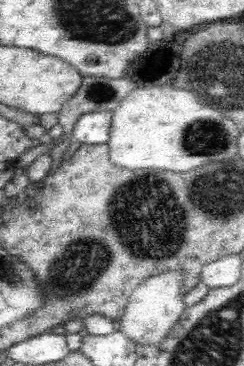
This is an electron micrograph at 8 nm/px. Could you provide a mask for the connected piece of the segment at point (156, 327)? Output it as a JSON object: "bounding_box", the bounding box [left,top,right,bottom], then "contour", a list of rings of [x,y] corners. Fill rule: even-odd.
{"bounding_box":[120,274,186,344],"contour":[[[164,274],[160,278],[146,280],[130,298],[128,310],[120,322],[120,332],[134,340],[134,344],[156,344],[168,330],[180,322],[182,314],[186,312],[184,298],[180,298],[180,282],[172,274]]]}

